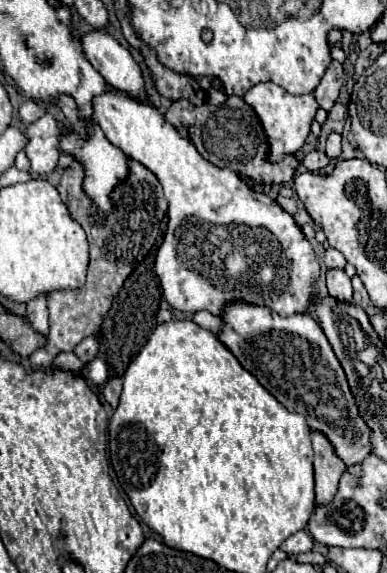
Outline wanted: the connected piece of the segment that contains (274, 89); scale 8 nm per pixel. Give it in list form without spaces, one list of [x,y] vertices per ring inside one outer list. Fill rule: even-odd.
[[[276,83],[254,85],[244,95],[244,101],[256,111],[256,115],[264,127],[264,133],[268,135],[268,145],[270,145],[268,159],[272,159],[272,163],[284,159],[284,155],[294,155],[304,145],[304,141],[310,133],[310,123],[318,109],[314,95],[310,95],[310,93],[308,95],[290,95]]]

